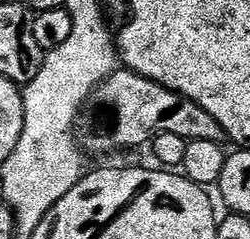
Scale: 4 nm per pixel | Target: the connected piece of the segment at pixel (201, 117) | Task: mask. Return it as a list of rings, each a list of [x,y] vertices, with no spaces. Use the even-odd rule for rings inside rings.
[[[117,70],[109,78],[105,78],[91,91],[91,96],[83,103],[79,117],[75,119],[75,139],[84,153],[95,156],[107,156],[110,152],[123,152],[126,148],[139,148],[150,145],[156,136],[161,134],[178,134],[186,140],[201,142],[217,142],[221,145],[228,143],[225,130],[209,114],[209,110],[201,110],[197,102],[145,78],[130,70]]]

